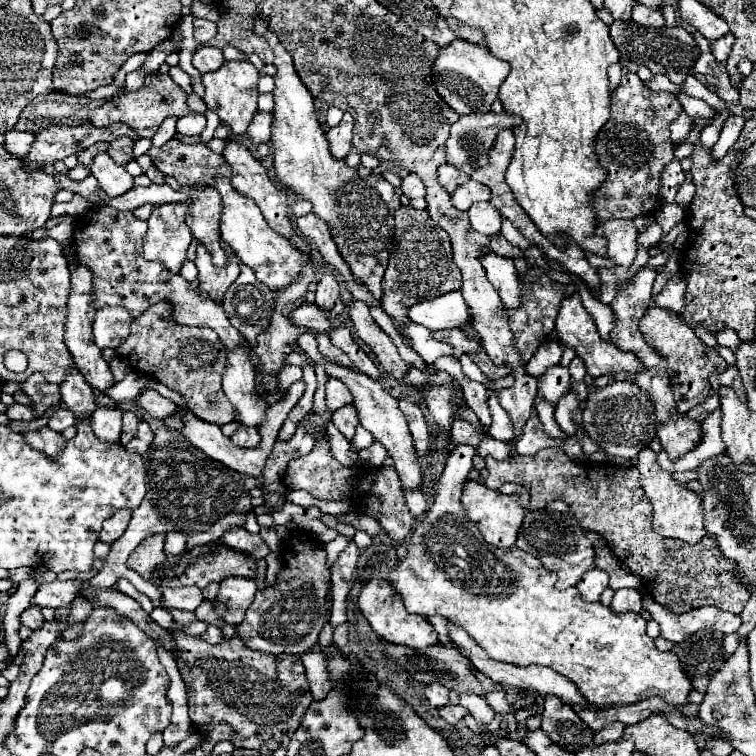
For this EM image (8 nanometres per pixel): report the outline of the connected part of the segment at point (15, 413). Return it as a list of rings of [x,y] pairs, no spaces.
[[[14,403],[8,407],[6,415],[12,419],[12,421],[32,421],[36,419],[36,413],[32,407],[26,407],[26,405],[20,405],[20,403]]]

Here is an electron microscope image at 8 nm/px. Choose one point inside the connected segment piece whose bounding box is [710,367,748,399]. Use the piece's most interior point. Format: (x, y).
(730, 378)

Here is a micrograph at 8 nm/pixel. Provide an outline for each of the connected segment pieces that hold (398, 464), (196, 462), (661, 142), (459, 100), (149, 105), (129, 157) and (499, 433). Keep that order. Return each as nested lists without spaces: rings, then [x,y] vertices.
[[[330,361],[326,363],[326,373],[330,377],[336,377],[336,379],[344,381],[348,385],[348,389],[352,391],[352,395],[356,399],[356,411],[358,411],[362,427],[366,427],[374,435],[374,439],[380,441],[386,447],[388,455],[394,459],[394,467],[396,467],[396,471],[400,475],[402,491],[420,489],[422,487],[422,473],[420,473],[420,465],[418,465],[418,459],[416,459],[416,449],[414,449],[414,443],[412,443],[412,435],[408,431],[406,417],[398,409],[398,401],[378,381],[370,379],[364,373],[346,369],[342,365],[334,365]]]
[[[158,427],[154,431],[150,451],[146,451],[142,457],[146,459],[146,497],[132,511],[126,533],[111,544],[110,552],[104,559],[104,567],[96,577],[90,579],[90,585],[112,587],[120,577],[126,577],[138,591],[146,593],[154,605],[166,609],[162,603],[162,591],[126,567],[128,555],[148,535],[166,535],[170,531],[182,531],[186,535],[192,535],[208,531],[220,517],[232,513],[238,499],[258,483],[252,477],[236,473],[214,459],[208,459],[192,443],[186,443],[186,437],[182,433],[168,427]]]
[[[626,73],[622,83],[614,91],[612,97],[612,115],[610,121],[602,127],[596,139],[596,151],[600,165],[608,171],[608,179],[594,193],[594,209],[598,215],[598,223],[608,219],[634,219],[638,215],[652,215],[660,207],[660,173],[666,163],[674,159],[674,141],[670,139],[670,121],[678,117],[682,105],[674,93],[650,93],[636,73]]]
[[[456,39],[454,43],[442,47],[432,65],[434,85],[438,95],[458,113],[488,113],[490,105],[498,99],[498,89],[510,73],[510,65],[506,61],[496,59],[488,47],[472,45],[464,39]]]
[[[152,73],[152,75],[146,75],[146,81],[144,85],[138,89],[138,91],[132,91],[132,93],[124,93],[112,101],[106,101],[102,103],[100,107],[96,107],[92,111],[92,125],[96,127],[108,127],[112,123],[126,123],[130,125],[138,137],[148,137],[152,139],[154,133],[158,131],[160,123],[166,119],[166,117],[184,117],[190,113],[188,109],[188,103],[186,103],[186,93],[180,89],[178,83],[174,83],[174,79],[170,75],[162,75],[162,73]]]
[[[120,137],[116,141],[110,143],[110,149],[108,149],[108,155],[118,163],[118,165],[126,165],[128,161],[134,161],[136,157],[132,155],[132,147],[134,147],[134,141],[128,137]]]
[[[494,395],[488,399],[488,405],[490,405],[490,415],[492,415],[492,425],[488,427],[488,435],[492,439],[498,439],[498,441],[510,441],[512,435],[514,435],[514,429],[512,429],[512,421],[510,417],[506,415],[506,411],[500,407],[499,399]]]

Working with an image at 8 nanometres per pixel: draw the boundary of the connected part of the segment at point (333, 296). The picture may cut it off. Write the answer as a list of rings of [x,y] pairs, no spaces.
[[[324,275],[318,283],[316,289],[316,305],[324,311],[330,311],[334,307],[334,303],[340,299],[340,285],[336,281],[334,275]]]

